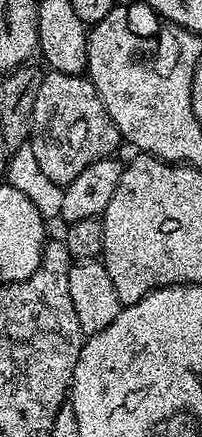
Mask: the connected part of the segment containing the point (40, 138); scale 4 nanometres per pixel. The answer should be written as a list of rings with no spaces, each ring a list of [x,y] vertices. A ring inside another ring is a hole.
[[[53,70],[45,73],[38,88],[38,100],[34,100],[30,145],[34,148],[38,168],[63,188],[78,176],[78,172],[90,168],[90,164],[113,157],[116,149],[122,146],[122,139],[91,78]]]

